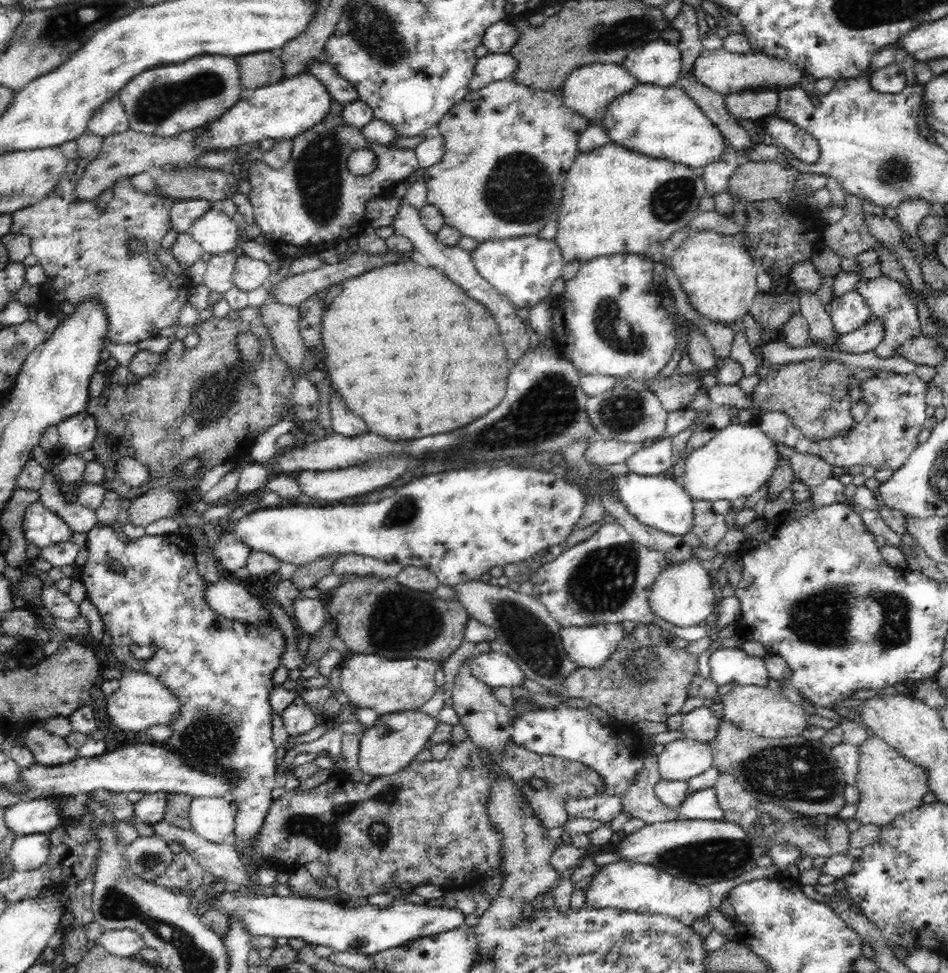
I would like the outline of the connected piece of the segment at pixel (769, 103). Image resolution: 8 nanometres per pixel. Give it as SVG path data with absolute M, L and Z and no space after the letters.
M752 90L726 95L726 110L735 118L753 120L772 116L777 112L779 93L776 90Z

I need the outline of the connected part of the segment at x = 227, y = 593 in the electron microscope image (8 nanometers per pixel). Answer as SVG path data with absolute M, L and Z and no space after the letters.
M226 574L221 575L216 582L208 582L208 586L204 590L204 599L210 605L210 610L228 620L258 621L270 616L270 612L262 605L258 597L254 597L246 587L232 581Z

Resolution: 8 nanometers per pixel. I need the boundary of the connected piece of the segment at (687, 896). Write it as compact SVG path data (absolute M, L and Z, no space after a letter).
M617 861L597 869L590 886L586 890L588 907L633 909L634 912L665 913L677 917L686 925L692 926L694 920L708 914L712 898L707 885L700 885L681 877L672 876L662 868L640 861Z

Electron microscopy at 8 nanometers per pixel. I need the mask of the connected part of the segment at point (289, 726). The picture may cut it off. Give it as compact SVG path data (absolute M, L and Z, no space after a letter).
M297 691L296 698L281 714L281 720L289 736L306 734L320 722L320 717L312 712L310 708L307 708L306 701L302 697L303 692Z

